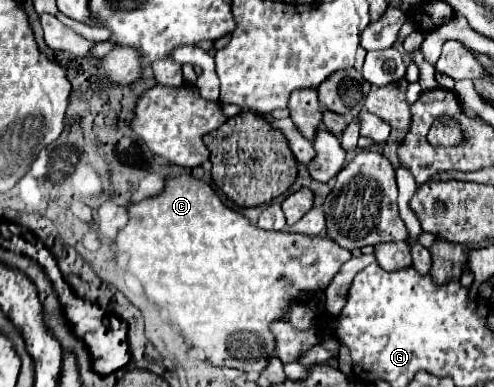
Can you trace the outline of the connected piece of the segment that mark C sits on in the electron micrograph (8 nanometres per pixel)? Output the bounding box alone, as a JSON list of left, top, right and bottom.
[114,175,352,371]

